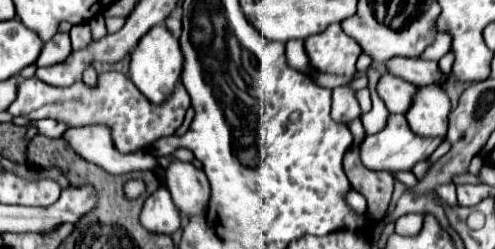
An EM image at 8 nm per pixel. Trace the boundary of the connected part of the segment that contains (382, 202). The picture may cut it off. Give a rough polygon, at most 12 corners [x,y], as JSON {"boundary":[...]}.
{"boundary":[[358,145],[344,155],[344,173],[366,197],[368,217],[378,223],[392,199],[388,171],[366,171]]}

